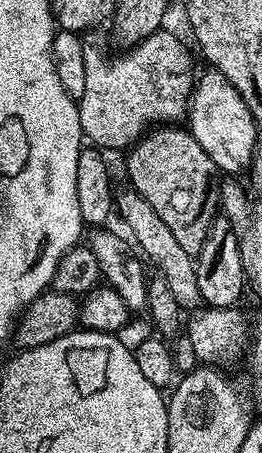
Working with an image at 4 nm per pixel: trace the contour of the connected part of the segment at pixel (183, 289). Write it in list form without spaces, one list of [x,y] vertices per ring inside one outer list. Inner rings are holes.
[[[133,190],[118,193],[117,196],[117,216],[123,219],[123,224],[127,228],[131,228],[131,232],[135,235],[134,243],[139,243],[138,251],[142,253],[148,260],[156,260],[159,263],[158,273],[163,275],[168,282],[169,290],[173,292],[173,296],[183,310],[195,310],[203,304],[201,298],[201,289],[197,286],[197,270],[195,269],[195,257],[185,254],[184,248],[177,243],[177,237],[169,231],[169,226],[165,226],[165,222],[161,222],[157,210],[153,210],[153,206],[149,206],[149,202],[145,202],[145,198],[141,198],[141,194],[137,194]]]

